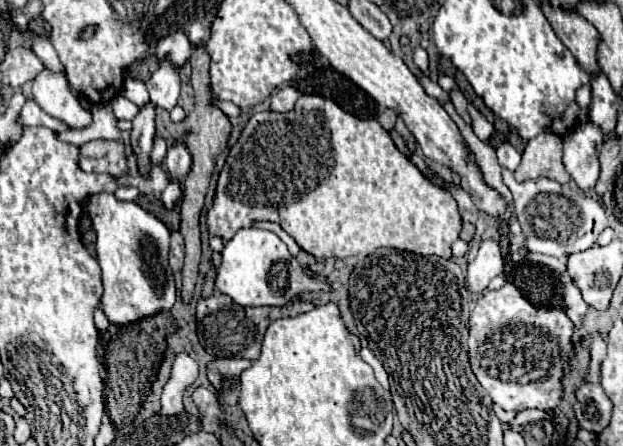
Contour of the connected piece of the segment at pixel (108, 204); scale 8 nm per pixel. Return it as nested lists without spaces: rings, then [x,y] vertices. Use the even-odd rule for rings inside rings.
[[[107,192],[89,196],[85,200],[85,208],[89,210],[93,228],[97,232],[97,260],[103,270],[103,288],[105,288],[101,296],[101,306],[109,322],[125,326],[135,322],[135,318],[145,318],[147,314],[155,314],[155,310],[169,310],[175,304],[175,282],[167,262],[169,254],[167,226],[139,204],[117,200],[113,194]]]

